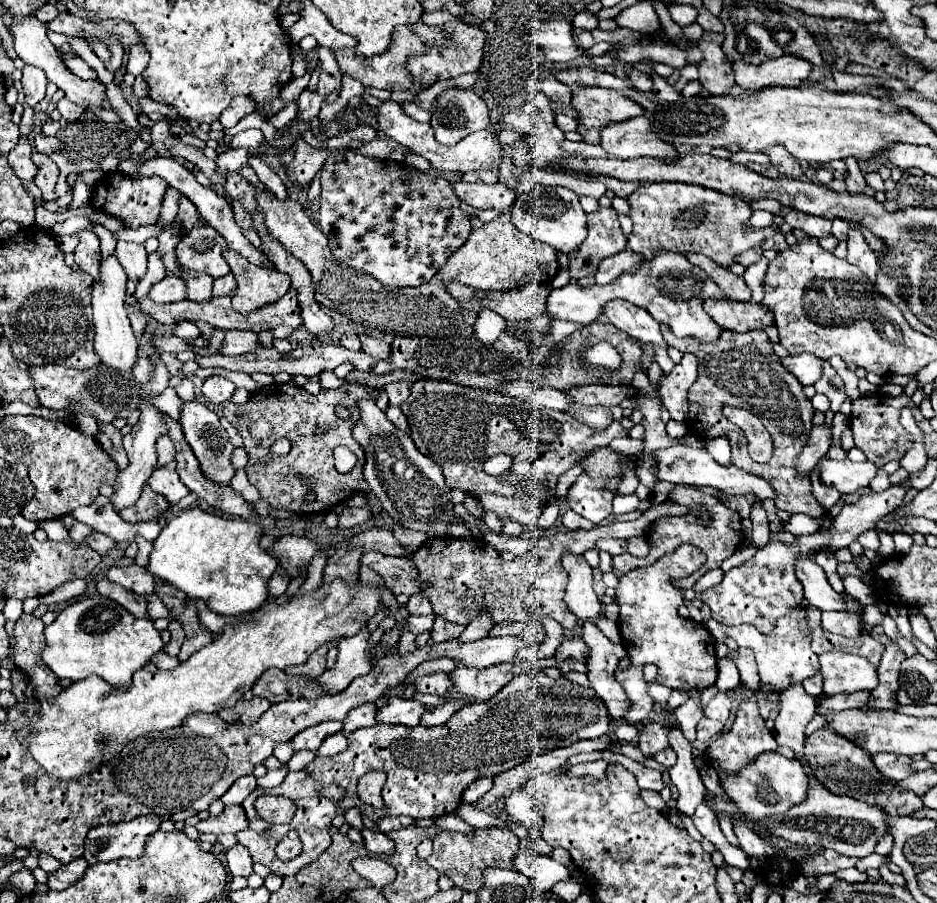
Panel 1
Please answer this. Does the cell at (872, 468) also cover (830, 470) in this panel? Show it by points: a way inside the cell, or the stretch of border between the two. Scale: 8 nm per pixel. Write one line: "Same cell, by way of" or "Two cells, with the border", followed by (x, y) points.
Same cell, by way of (851, 470)

